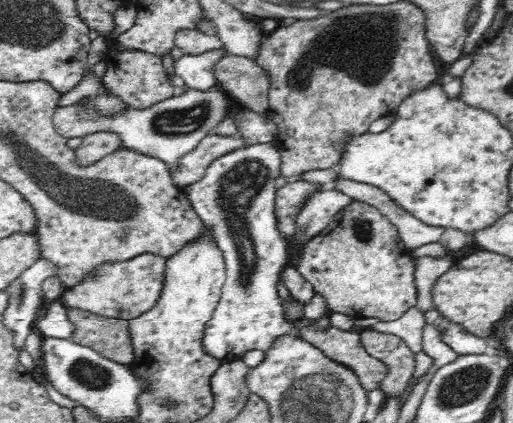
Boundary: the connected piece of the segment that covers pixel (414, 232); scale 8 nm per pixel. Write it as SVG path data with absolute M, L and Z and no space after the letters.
M338 174L332 186L336 190L344 192L346 196L350 196L352 200L362 200L362 202L372 204L386 218L390 218L390 222L398 228L400 238L404 240L404 244L408 248L408 256L410 256L410 260L414 264L422 260L422 258L418 258L414 254L416 248L432 244L432 242L438 242L442 238L442 234L446 232L444 226L424 224L418 216L414 216L412 212L408 212L406 208L402 208L400 204L396 204L396 200L392 200L392 196L386 190L382 190L382 188L378 188L374 184L366 184L366 182L362 184L362 182L348 180L348 178L344 178L344 176Z

